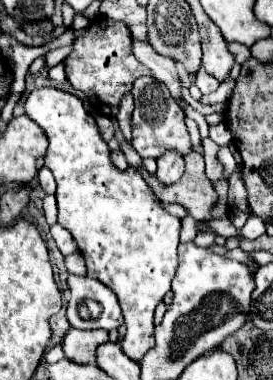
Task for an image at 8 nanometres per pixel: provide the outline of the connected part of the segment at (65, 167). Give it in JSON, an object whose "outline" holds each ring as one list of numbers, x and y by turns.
{"outline":[[55,87,35,89,27,95,25,113,43,127,49,139,45,153,45,165,53,171,57,181,57,205,59,205,59,225,63,225,79,245,79,253,85,257,87,275,99,279,107,285,119,299,127,333,121,341,121,349,133,361,141,361,145,351,153,347,153,313,157,303,171,289,171,279,177,271,177,245,181,221,161,209,159,199,153,195,145,179,137,169,119,171,109,159,109,147,101,139,95,119,85,111,79,97,65,93]]}

